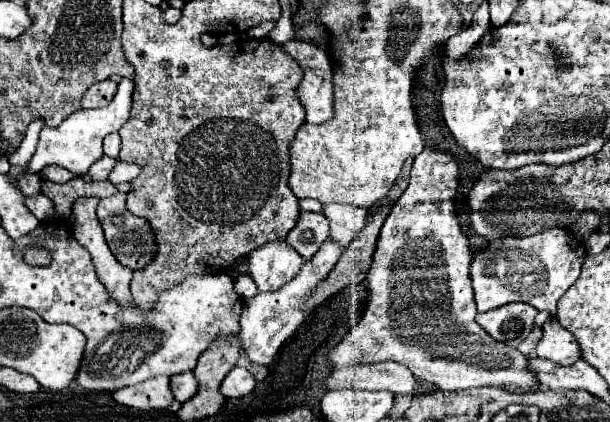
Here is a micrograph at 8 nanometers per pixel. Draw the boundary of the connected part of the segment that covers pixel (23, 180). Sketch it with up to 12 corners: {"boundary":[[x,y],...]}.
{"boundary":[[21,174],[17,178],[23,194],[41,192],[39,174]]}

